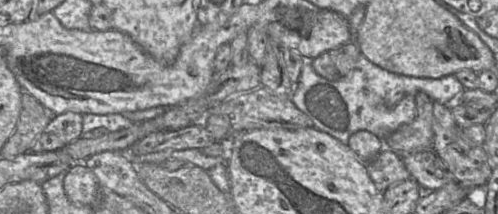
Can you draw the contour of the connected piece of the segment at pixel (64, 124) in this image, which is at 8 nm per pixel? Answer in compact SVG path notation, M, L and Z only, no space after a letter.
M66 112L61 115L54 115L32 145L31 151L43 153L61 150L66 145L82 137L82 126L82 114Z

